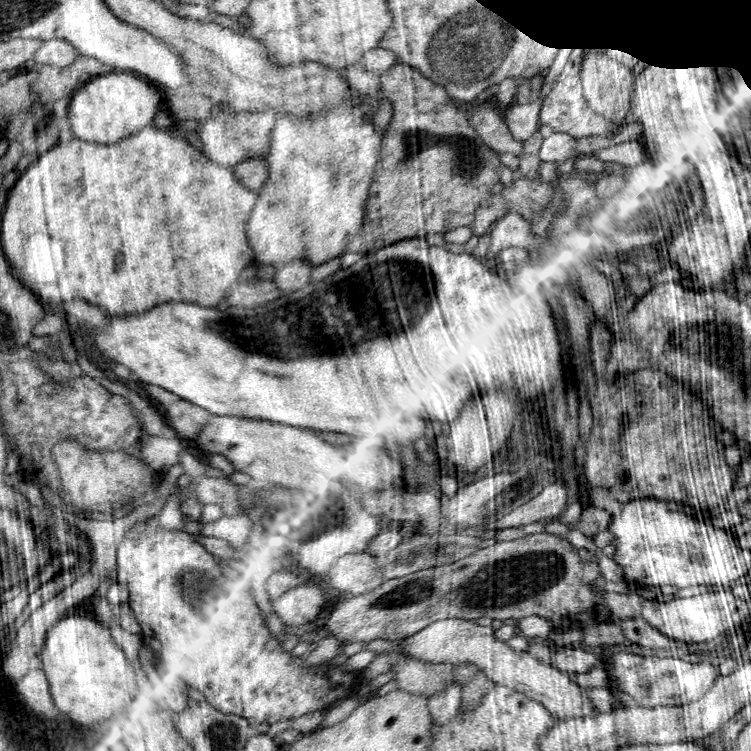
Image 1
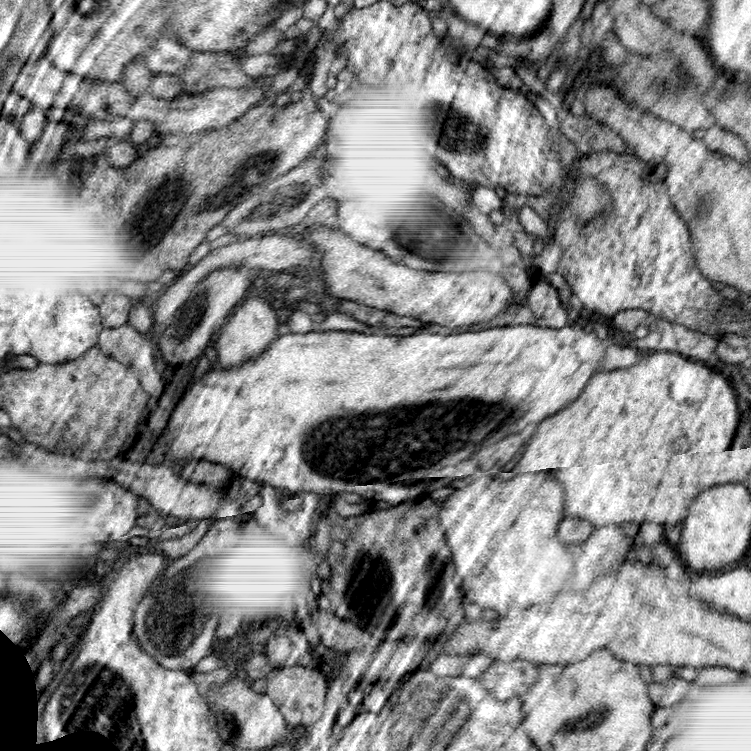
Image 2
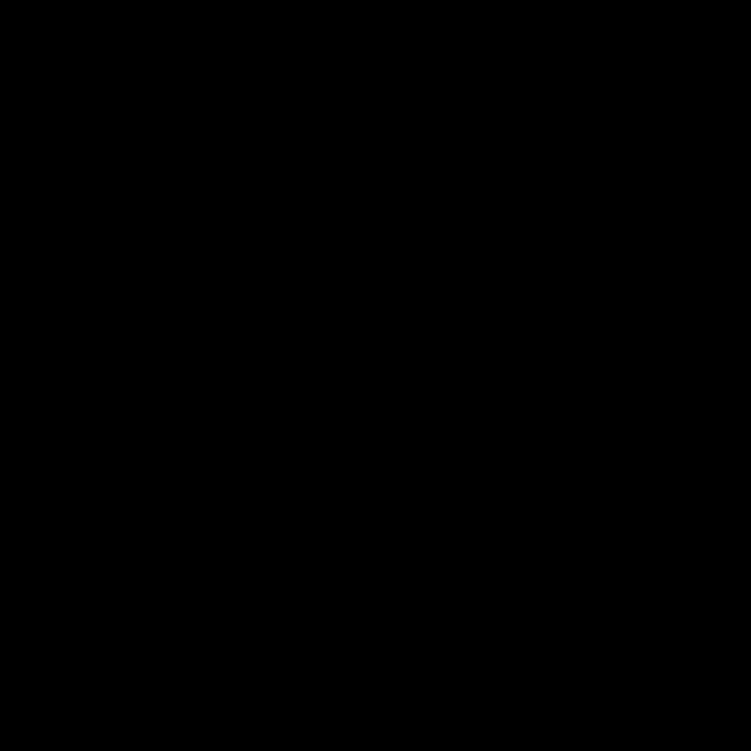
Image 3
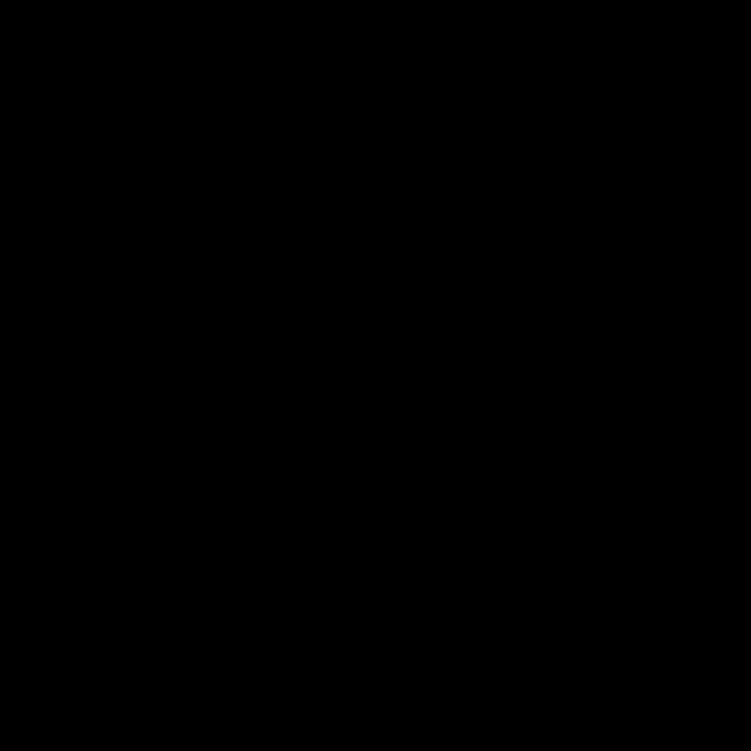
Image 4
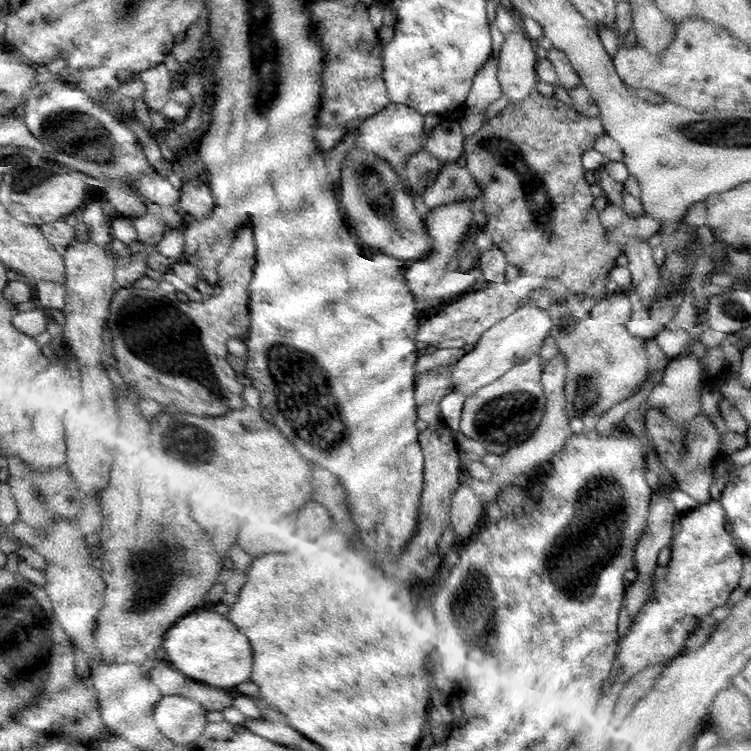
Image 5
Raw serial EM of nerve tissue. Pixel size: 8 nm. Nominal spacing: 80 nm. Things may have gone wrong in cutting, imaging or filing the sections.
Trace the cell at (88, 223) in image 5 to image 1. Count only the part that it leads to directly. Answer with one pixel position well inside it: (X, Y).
(555, 148)

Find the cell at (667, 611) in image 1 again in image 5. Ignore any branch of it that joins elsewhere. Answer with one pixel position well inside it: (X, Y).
(516, 71)

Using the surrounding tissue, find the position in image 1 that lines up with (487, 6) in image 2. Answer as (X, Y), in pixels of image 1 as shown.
(106, 658)

